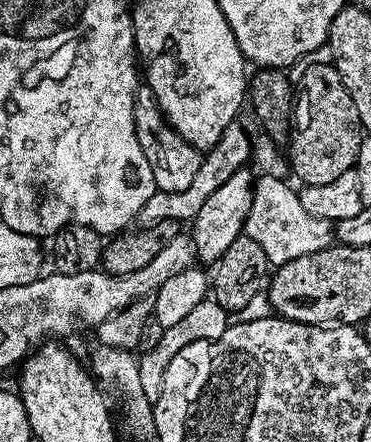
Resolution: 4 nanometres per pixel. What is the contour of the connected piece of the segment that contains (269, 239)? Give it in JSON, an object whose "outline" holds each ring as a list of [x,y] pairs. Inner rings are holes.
{"outline":[[[262,174],[255,181],[252,208],[244,227],[245,234],[260,244],[267,263],[274,268],[284,265],[288,260],[296,260],[296,256],[308,256],[312,252],[326,250],[336,238],[335,227],[328,220],[307,212],[304,204],[300,204],[298,190],[289,184],[289,181],[277,179],[276,176]]]}

